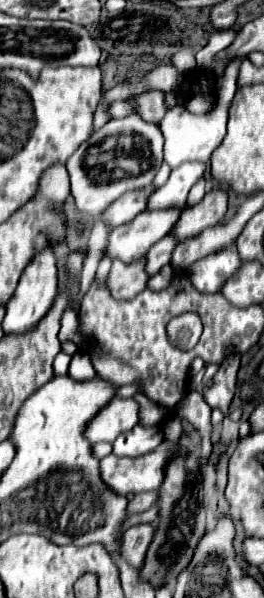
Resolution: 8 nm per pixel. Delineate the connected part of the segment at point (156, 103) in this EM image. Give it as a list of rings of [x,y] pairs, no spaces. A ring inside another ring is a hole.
[[[145,90],[141,94],[133,94],[129,100],[129,104],[135,106],[135,114],[141,116],[147,122],[159,124],[159,120],[169,112],[167,108],[167,94],[163,90]]]

